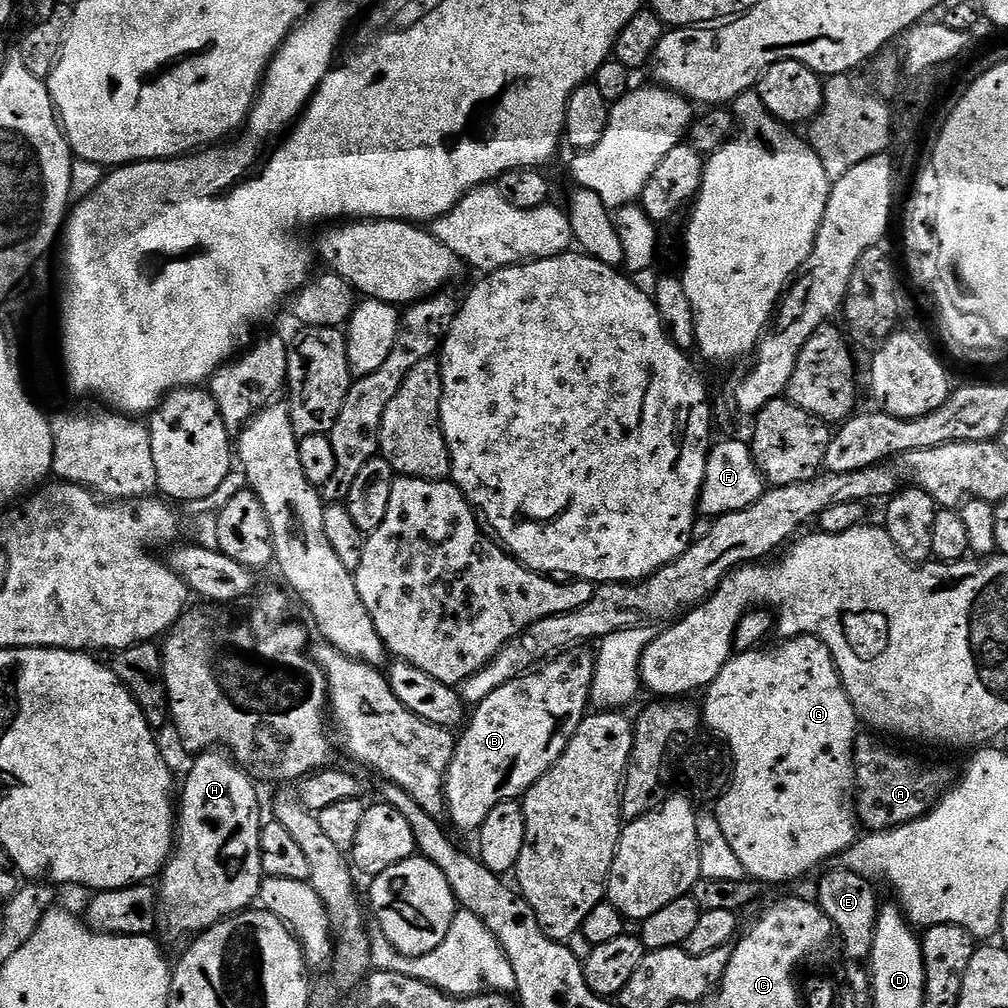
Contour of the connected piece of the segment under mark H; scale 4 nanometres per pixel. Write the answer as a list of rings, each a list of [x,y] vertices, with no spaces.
[[[209,750],[201,752],[195,757],[192,769],[188,772],[188,777],[184,780],[184,793],[178,796],[178,823],[176,825],[176,835],[174,837],[174,847],[168,863],[164,865],[162,875],[158,880],[158,920],[172,936],[188,936],[195,938],[210,926],[214,926],[219,920],[224,920],[227,916],[235,916],[237,912],[251,909],[257,903],[260,895],[260,884],[265,880],[262,870],[262,858],[260,857],[260,830],[262,819],[260,820],[260,796],[256,793],[257,785],[251,776],[232,759],[231,755],[224,750]]]

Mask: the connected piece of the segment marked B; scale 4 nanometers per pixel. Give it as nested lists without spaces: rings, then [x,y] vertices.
[[[577,646],[561,651],[527,676],[519,676],[506,682],[506,686],[498,686],[498,690],[494,690],[490,698],[475,705],[473,712],[476,713],[473,716],[471,713],[466,727],[459,733],[454,758],[444,779],[444,797],[448,803],[447,819],[452,820],[458,831],[475,833],[482,822],[486,822],[486,814],[490,814],[490,810],[498,806],[498,802],[520,800],[528,788],[534,786],[534,782],[538,782],[538,778],[542,778],[542,774],[546,774],[546,770],[550,770],[554,762],[558,762],[590,708],[596,658],[588,650],[587,647]]]

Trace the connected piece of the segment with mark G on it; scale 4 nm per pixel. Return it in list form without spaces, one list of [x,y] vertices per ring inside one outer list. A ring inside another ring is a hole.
[[[793,636],[791,638],[785,639],[783,641],[784,645],[781,648],[776,648],[773,652],[764,652],[765,650],[753,650],[751,652],[742,652],[736,655],[733,655],[732,659],[726,662],[726,666],[722,666],[722,670],[718,674],[718,678],[714,678],[714,682],[708,685],[706,691],[703,693],[704,696],[704,704],[702,703],[702,715],[704,718],[704,723],[707,725],[709,729],[712,728],[717,732],[718,735],[721,736],[719,739],[723,741],[726,745],[728,743],[727,751],[730,753],[730,779],[728,781],[728,786],[724,790],[723,796],[720,797],[719,800],[715,801],[714,804],[714,815],[718,820],[718,825],[722,826],[722,834],[726,836],[726,841],[730,844],[732,850],[734,850],[735,857],[738,858],[738,861],[741,862],[742,866],[745,868],[747,875],[751,877],[751,879],[758,880],[764,885],[767,886],[781,886],[786,883],[789,883],[791,880],[798,879],[800,876],[806,875],[808,872],[815,872],[821,866],[819,864],[827,865],[829,862],[827,860],[832,860],[839,857],[843,854],[844,851],[851,846],[852,843],[858,838],[858,831],[856,832],[856,828],[858,829],[858,817],[854,811],[853,801],[850,799],[850,793],[854,788],[854,773],[852,770],[852,752],[856,749],[856,742],[858,739],[858,733],[856,733],[856,728],[858,729],[858,721],[856,718],[856,711],[854,710],[854,706],[850,702],[850,698],[846,694],[846,690],[844,689],[844,684],[840,681],[840,672],[836,669],[836,663],[834,662],[834,658],[830,654],[830,650],[824,645],[823,642],[819,640],[817,636]]]

